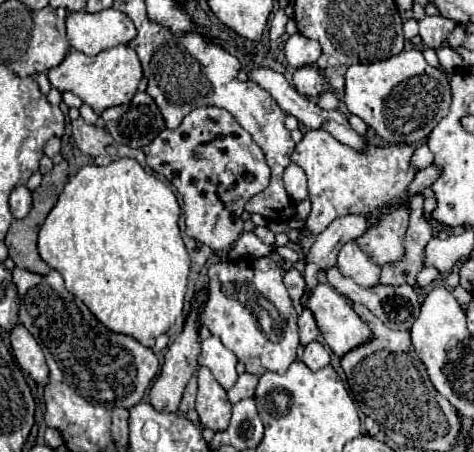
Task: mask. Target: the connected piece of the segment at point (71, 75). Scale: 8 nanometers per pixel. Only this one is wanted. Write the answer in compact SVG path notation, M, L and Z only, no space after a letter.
M124 44L108 48L108 50L102 50L100 54L92 56L92 58L82 54L82 52L78 52L78 50L70 50L60 66L48 70L48 80L50 80L52 88L56 88L60 92L68 90L68 92L76 94L98 116L106 108L130 102L130 98L134 98L134 94L136 94L140 78L142 78L140 60L138 60L136 52L130 46L124 46Z

